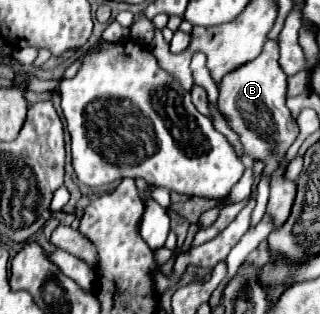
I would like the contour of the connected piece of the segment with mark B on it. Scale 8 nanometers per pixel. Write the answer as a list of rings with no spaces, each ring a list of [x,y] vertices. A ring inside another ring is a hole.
[[[268,40],[254,60],[226,74],[226,80],[218,84],[218,90],[220,110],[228,114],[228,124],[240,136],[244,152],[254,156],[254,160],[266,162],[266,168],[262,172],[270,176],[270,200],[266,210],[274,216],[278,228],[286,222],[286,216],[290,214],[290,204],[294,202],[294,182],[284,180],[282,174],[286,168],[284,154],[298,136],[298,124],[296,120],[292,120],[286,108],[286,74],[278,64],[278,44],[274,40]]]

